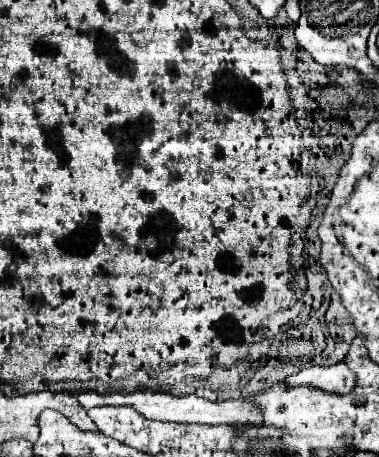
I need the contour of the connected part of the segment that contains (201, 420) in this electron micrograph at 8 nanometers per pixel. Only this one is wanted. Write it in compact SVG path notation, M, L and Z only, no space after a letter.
M147 388L135 390L131 394L113 392L109 396L99 396L97 392L75 392L75 398L81 402L83 408L95 408L95 406L133 406L137 412L141 412L145 418L161 420L161 422L195 422L195 424L261 424L261 412L243 400L225 400L225 402L209 402L199 396L171 396L171 394L157 394Z

